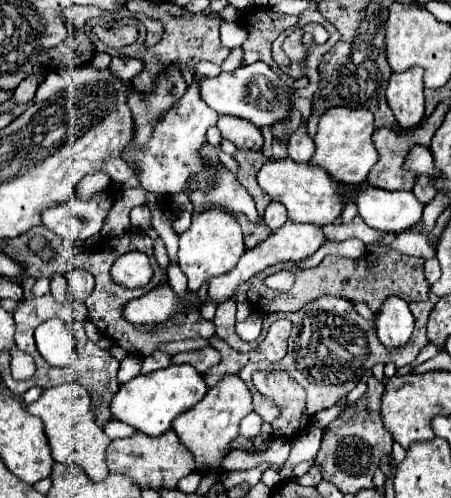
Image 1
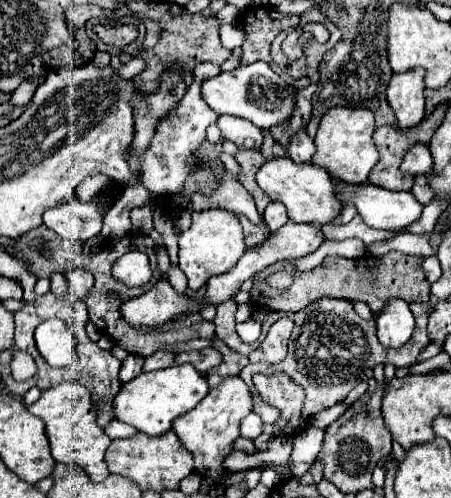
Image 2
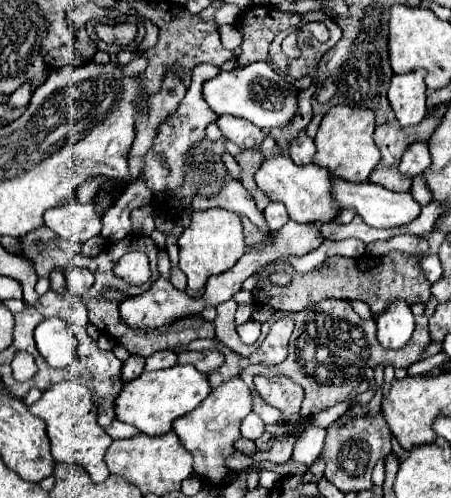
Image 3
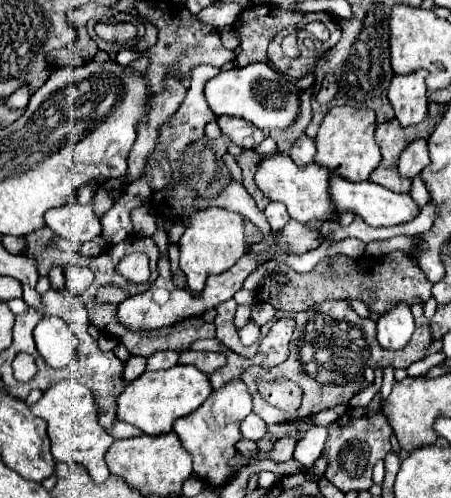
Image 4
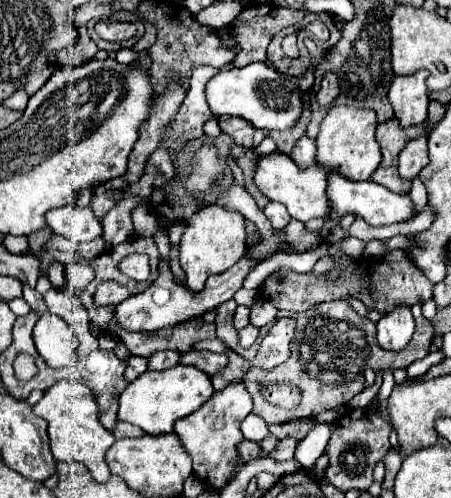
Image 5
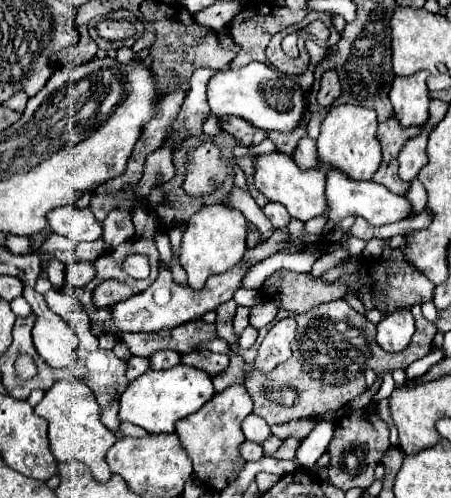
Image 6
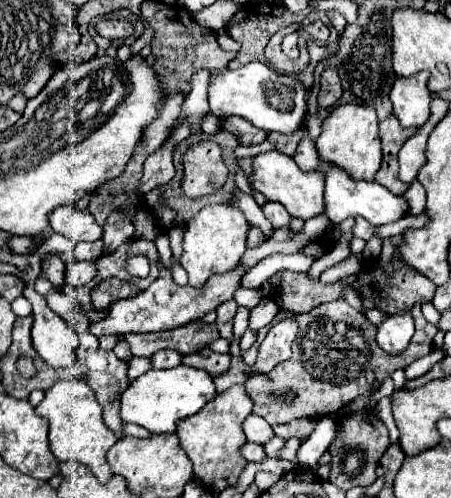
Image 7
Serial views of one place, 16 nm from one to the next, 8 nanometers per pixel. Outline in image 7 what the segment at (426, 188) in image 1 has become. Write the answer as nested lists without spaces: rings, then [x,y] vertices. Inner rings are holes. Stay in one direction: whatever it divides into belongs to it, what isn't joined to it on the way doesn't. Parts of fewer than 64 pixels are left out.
[[[418,180],[412,182],[412,186],[402,194],[408,200],[408,216],[420,216],[426,206],[426,192]]]

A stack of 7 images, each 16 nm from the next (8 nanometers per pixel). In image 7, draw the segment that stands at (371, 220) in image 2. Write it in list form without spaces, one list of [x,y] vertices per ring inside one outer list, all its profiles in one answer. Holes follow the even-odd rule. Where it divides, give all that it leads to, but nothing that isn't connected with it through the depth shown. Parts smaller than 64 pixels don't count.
[[[322,164],[324,176],[326,176],[326,190],[324,190],[324,214],[330,218],[330,222],[340,224],[342,220],[350,218],[350,216],[364,216],[366,220],[370,220],[370,224],[374,226],[382,226],[388,222],[396,222],[400,220],[408,206],[400,196],[394,196],[390,190],[386,190],[384,186],[380,186],[378,182],[356,182],[348,176],[348,172],[344,172],[342,168],[334,166],[334,164]]]

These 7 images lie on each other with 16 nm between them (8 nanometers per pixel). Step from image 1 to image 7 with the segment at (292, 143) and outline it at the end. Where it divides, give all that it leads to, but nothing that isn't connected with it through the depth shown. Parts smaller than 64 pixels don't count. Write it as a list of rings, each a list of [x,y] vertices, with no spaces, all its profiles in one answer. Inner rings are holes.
[[[304,136],[298,144],[298,150],[296,150],[296,156],[294,156],[296,164],[300,166],[300,170],[304,172],[314,172],[318,170],[318,166],[322,164],[318,152],[316,152],[316,146],[314,146],[314,140]]]

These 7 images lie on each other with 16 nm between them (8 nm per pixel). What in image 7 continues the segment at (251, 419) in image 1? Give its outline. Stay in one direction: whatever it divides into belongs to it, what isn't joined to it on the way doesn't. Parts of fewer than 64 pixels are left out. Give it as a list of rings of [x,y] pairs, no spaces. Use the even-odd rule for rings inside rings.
[[[250,414],[244,420],[244,434],[248,442],[254,442],[254,444],[266,444],[276,436],[272,426],[262,416],[256,416],[256,414]]]

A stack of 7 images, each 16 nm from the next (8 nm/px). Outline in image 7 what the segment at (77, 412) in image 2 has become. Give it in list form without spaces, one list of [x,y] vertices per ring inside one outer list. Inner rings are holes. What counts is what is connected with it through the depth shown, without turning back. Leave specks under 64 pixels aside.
[[[58,380],[50,390],[46,390],[44,400],[36,406],[36,414],[50,422],[50,450],[60,462],[82,462],[100,482],[108,482],[112,478],[112,470],[106,462],[106,452],[116,444],[118,436],[104,424],[102,408],[86,380]]]

